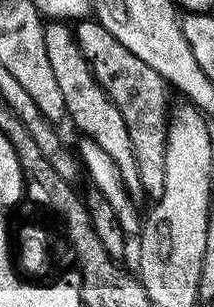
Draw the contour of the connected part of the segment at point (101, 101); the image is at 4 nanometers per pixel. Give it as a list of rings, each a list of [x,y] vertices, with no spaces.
[[[52,20],[44,27],[46,40],[46,56],[50,56],[50,68],[58,80],[58,89],[62,91],[62,104],[67,121],[73,122],[83,137],[94,140],[98,148],[102,148],[114,160],[118,172],[122,172],[122,180],[129,192],[136,196],[142,191],[142,180],[138,172],[138,160],[134,152],[134,144],[130,144],[130,131],[126,129],[126,120],[122,120],[122,112],[106,96],[78,46],[75,29],[67,21]]]

